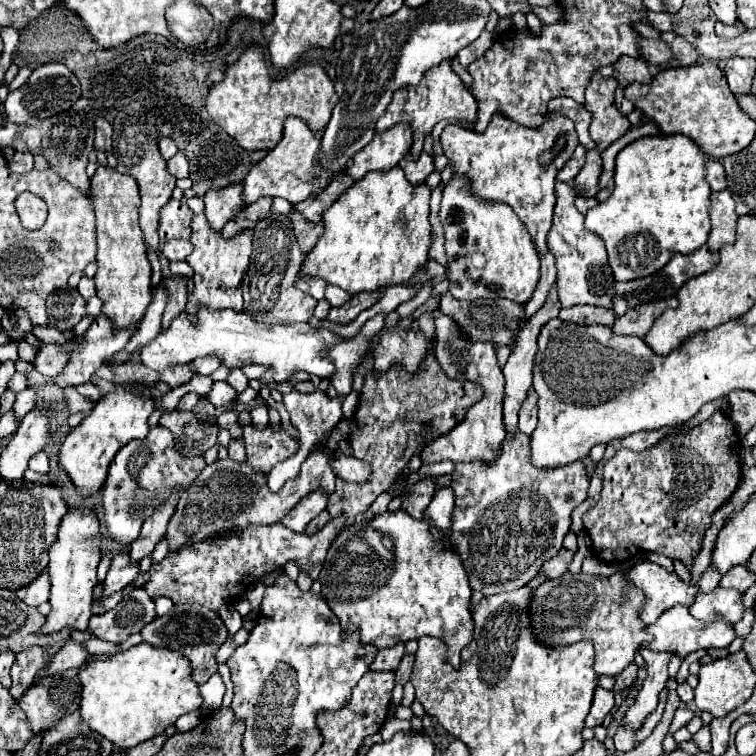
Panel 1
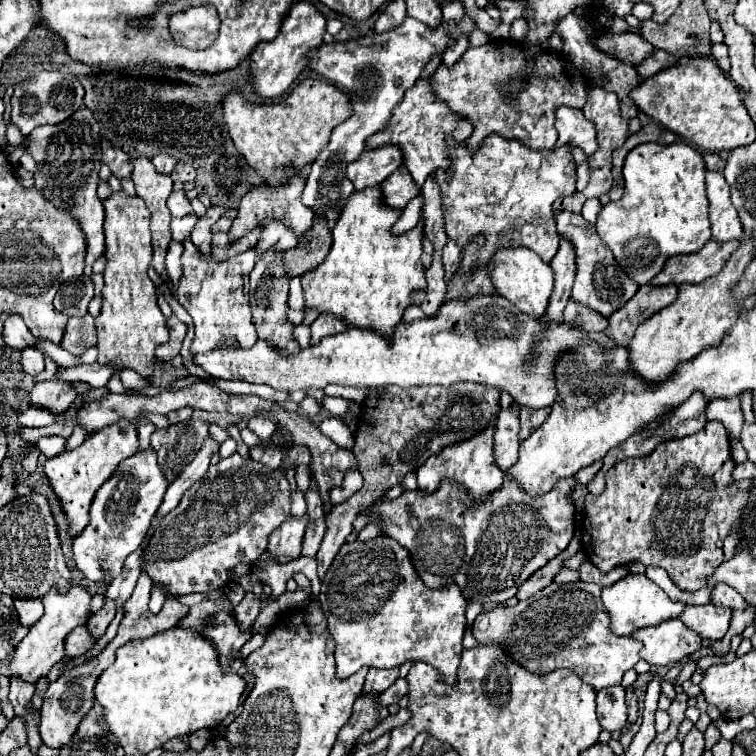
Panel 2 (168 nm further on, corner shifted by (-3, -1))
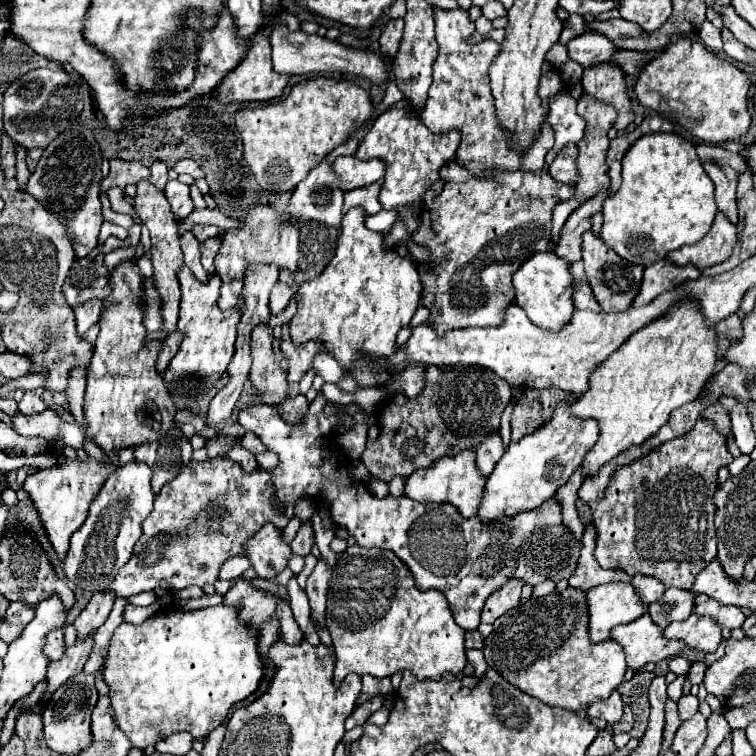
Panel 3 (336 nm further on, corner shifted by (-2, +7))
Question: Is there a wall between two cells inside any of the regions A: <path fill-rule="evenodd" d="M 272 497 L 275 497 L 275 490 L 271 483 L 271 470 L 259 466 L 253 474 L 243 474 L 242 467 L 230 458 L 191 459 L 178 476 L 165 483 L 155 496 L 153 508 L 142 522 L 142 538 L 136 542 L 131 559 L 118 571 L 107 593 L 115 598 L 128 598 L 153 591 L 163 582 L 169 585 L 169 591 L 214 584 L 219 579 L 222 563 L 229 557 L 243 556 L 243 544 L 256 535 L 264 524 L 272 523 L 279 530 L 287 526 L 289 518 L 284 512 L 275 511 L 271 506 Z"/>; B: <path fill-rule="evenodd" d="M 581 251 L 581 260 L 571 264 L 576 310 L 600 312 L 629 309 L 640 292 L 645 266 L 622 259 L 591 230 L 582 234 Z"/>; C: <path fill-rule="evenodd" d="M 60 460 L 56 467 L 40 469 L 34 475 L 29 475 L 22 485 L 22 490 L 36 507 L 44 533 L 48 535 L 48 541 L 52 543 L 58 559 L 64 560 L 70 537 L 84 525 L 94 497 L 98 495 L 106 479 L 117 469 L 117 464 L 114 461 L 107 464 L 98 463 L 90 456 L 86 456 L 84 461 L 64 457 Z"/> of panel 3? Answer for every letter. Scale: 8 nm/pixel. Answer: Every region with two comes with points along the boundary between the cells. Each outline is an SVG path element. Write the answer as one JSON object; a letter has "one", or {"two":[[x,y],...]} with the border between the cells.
{"A":"one","B":{"two":[[581,260],[589,287],[601,309]]},"C":"one"}

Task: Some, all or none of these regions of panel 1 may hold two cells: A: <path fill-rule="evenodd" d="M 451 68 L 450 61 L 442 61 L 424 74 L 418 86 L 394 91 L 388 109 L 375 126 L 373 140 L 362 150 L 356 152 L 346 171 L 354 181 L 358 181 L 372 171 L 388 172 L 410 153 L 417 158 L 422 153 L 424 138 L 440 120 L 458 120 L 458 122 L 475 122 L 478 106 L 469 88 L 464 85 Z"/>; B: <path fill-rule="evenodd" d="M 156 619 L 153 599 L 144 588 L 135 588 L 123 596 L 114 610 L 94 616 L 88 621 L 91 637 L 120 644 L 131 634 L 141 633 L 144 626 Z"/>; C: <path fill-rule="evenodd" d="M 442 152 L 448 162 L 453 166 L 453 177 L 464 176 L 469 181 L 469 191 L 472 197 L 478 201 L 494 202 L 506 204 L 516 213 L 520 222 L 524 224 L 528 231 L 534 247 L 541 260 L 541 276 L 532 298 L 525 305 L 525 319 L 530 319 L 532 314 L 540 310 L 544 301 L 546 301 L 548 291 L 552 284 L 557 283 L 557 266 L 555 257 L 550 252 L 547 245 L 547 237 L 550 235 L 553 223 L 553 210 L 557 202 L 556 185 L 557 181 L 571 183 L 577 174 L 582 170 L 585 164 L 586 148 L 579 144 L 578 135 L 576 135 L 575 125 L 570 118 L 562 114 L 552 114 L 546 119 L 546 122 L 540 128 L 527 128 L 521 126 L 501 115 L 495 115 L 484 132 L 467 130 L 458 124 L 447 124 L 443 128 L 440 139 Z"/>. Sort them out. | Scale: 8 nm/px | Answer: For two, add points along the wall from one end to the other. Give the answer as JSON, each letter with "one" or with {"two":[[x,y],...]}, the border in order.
{"A":{"two":[[375,131],[383,131],[404,122],[411,129],[410,152]]},"B":"one","C":{"two":[[578,143],[574,147],[571,156],[557,172],[557,180]]}}

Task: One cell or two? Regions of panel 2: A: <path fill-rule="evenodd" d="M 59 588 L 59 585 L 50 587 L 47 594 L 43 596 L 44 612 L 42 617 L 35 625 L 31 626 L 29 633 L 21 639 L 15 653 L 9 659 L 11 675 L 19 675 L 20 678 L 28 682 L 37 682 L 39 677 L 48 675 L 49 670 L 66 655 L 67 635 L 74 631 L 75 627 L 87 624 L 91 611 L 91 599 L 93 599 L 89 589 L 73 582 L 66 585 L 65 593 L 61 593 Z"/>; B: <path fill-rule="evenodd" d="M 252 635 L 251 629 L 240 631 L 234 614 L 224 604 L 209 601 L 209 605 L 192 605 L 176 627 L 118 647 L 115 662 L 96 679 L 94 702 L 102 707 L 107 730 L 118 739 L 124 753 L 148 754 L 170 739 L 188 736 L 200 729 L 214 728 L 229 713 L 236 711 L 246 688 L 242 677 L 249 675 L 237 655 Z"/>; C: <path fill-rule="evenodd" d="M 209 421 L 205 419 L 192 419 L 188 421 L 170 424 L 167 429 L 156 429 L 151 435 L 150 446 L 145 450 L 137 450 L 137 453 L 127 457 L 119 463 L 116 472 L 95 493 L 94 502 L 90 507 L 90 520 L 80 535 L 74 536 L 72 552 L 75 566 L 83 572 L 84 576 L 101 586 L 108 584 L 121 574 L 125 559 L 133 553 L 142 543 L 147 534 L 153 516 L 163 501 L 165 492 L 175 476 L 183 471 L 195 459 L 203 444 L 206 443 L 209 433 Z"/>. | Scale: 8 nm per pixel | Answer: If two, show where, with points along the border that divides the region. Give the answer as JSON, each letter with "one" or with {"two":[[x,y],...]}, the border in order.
{"A":"one","B":{"two":[[176,627],[192,630],[206,638],[217,653],[220,668],[242,676]]},"C":{"two":[[150,446],[156,452],[158,467],[164,472],[170,482]]}}

